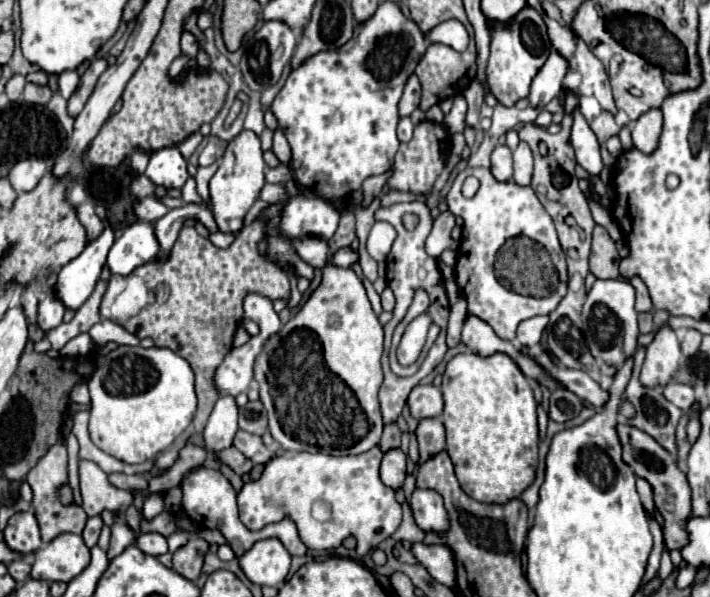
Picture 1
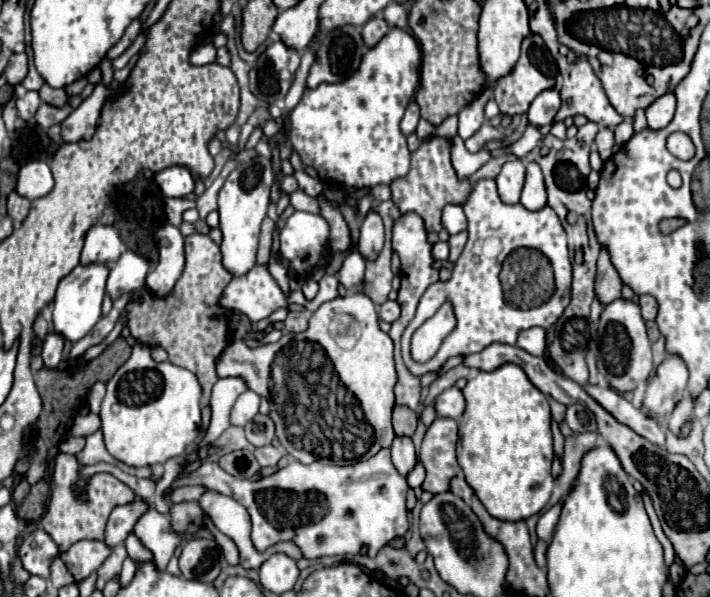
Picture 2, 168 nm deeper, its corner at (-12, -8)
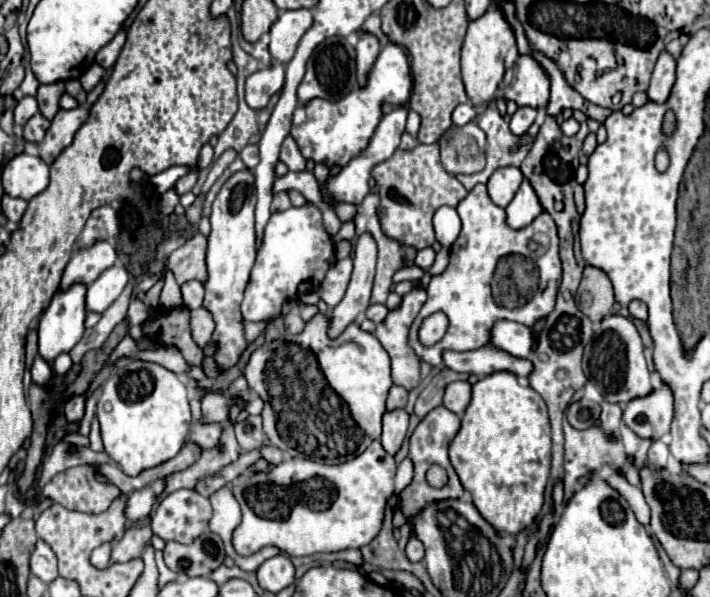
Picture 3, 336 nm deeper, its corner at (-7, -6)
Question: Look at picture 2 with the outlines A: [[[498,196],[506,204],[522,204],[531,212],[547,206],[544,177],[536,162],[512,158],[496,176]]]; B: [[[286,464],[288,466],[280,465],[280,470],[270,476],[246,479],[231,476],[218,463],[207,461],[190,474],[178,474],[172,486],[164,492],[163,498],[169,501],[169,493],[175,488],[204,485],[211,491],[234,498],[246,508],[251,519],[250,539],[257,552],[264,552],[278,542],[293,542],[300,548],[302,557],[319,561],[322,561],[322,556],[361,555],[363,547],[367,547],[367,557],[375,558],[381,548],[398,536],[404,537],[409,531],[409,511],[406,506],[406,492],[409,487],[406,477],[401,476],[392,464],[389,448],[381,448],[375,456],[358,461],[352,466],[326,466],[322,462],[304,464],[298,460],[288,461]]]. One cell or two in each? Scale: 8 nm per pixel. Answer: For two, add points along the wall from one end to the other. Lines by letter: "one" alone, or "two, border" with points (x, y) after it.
A: two, border (526, 160), (524, 163), (524, 183), (519, 203)
B: one

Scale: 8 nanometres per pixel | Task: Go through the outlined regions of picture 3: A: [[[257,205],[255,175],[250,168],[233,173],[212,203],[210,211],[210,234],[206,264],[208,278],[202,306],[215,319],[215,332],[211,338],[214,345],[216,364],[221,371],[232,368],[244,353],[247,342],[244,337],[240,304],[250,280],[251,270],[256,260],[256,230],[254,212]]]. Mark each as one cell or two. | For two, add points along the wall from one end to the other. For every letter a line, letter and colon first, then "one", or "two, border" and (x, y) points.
A: one

